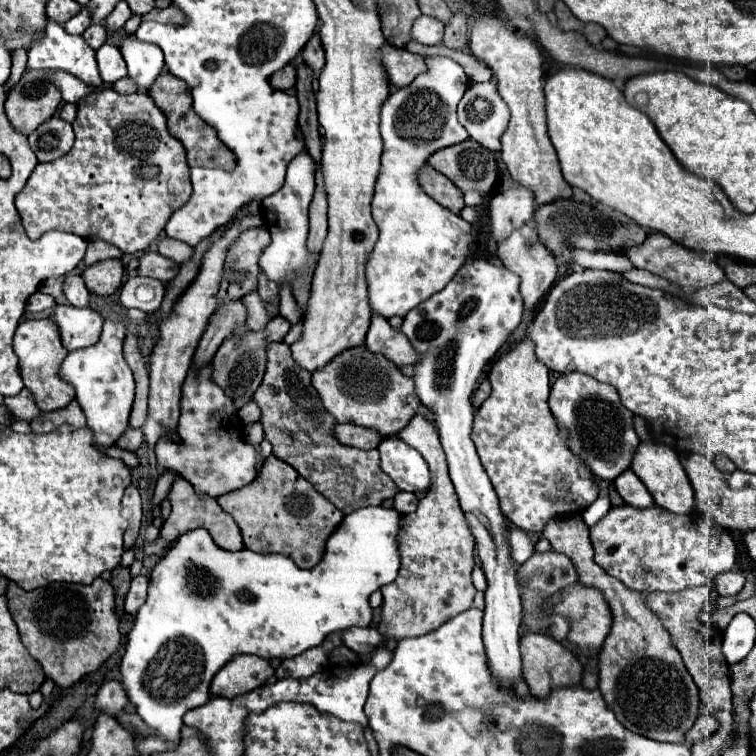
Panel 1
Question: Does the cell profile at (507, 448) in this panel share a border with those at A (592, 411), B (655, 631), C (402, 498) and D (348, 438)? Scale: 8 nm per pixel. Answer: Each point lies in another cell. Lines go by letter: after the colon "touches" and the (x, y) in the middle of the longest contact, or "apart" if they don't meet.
A: touches (569, 433)
B: touches (557, 517)
C: apart
D: apart

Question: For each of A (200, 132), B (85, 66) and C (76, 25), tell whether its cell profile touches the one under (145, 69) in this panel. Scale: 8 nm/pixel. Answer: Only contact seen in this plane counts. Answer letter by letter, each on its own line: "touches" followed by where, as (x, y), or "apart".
A: touches (155, 79)
B: apart
C: apart

